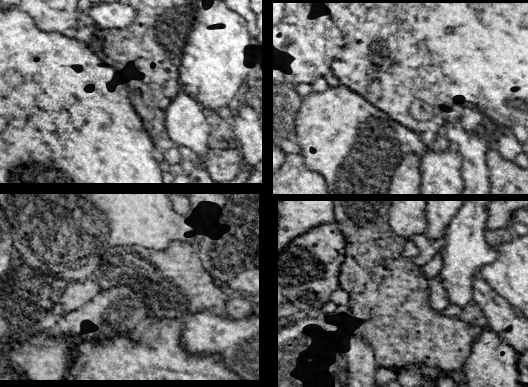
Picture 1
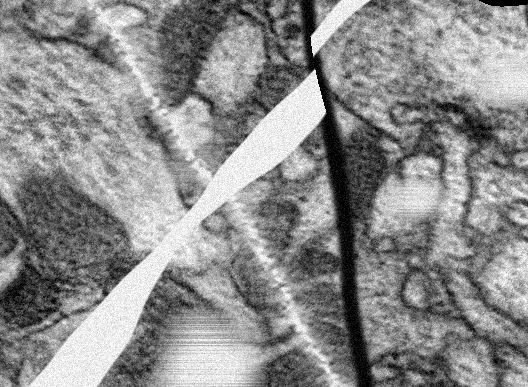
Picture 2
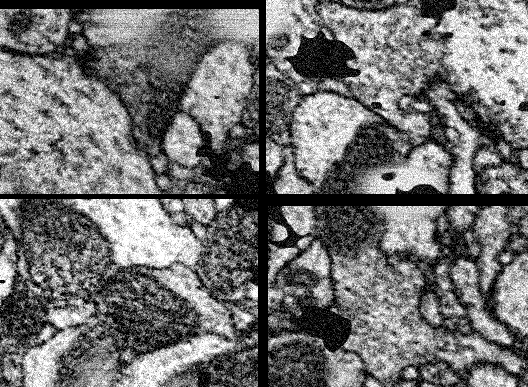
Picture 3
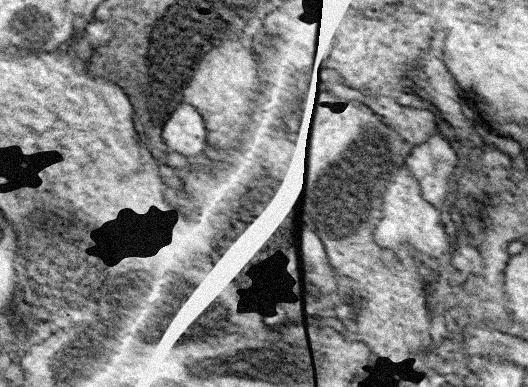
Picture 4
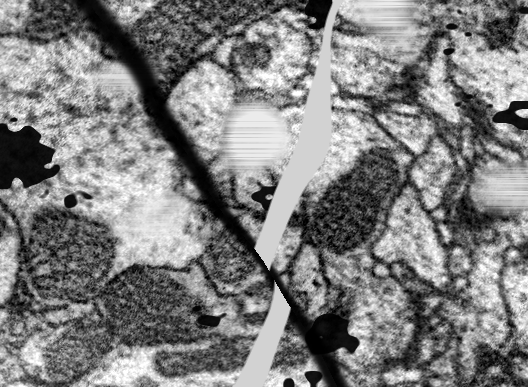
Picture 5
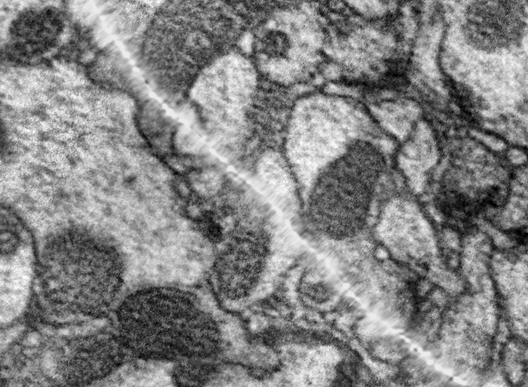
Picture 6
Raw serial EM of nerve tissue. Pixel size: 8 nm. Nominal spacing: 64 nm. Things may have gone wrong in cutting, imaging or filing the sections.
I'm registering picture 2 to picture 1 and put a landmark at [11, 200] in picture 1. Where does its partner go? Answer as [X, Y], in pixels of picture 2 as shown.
[21, 207]

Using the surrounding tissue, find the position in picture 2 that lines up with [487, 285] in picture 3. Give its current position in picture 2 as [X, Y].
[477, 274]

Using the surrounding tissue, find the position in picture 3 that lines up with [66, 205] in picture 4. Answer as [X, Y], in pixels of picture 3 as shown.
[66, 209]

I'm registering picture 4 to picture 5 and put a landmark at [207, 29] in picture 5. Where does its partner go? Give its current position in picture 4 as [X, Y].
[231, 18]

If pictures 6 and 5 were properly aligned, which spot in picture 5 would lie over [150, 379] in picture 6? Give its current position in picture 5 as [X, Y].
[133, 367]

